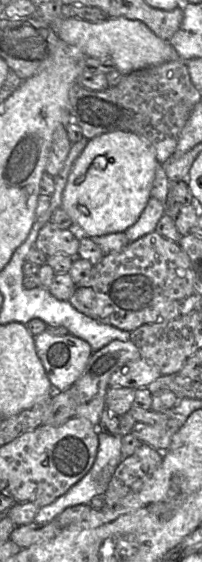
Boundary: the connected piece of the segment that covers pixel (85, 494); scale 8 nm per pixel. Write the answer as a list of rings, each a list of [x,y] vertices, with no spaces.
[[[98,432],[99,446],[93,466],[66,493],[49,505],[41,507],[33,522],[45,524],[54,520],[64,509],[89,504],[95,497],[102,497],[121,463],[122,436]]]

